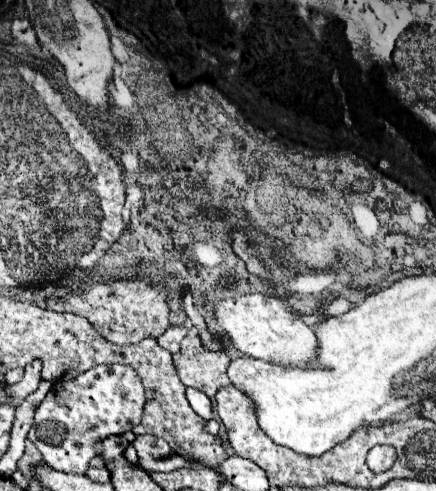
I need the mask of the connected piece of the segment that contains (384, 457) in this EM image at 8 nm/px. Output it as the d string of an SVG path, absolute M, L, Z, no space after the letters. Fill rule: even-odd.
M376 446L368 452L366 464L372 472L384 472L392 468L394 460L396 460L396 450L392 446Z

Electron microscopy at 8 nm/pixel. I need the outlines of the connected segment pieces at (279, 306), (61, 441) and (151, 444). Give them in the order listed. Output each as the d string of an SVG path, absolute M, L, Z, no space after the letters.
M246 294L240 298L222 300L216 304L214 316L220 328L230 336L232 344L246 356L292 368L322 368L318 364L318 342L314 330L306 326L292 310L288 310L286 302L276 296Z
M122 364L96 366L74 380L52 386L42 406L36 408L28 438L36 444L42 460L54 470L86 474L88 462L98 454L96 446L104 438L120 436L140 424L144 404L144 386L134 368Z
M138 436L134 440L134 448L138 452L140 466L148 472L174 470L174 468L190 466L190 462L176 456L176 452L172 452L172 448L164 440L154 438L154 436Z

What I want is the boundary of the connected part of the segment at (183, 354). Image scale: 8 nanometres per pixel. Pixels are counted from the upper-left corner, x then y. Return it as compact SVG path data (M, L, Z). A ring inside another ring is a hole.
M188 334L182 340L182 348L180 352L172 354L172 362L180 382L184 386L202 390L208 398L214 398L222 386L230 384L226 374L230 356L224 352L206 350L198 334Z

